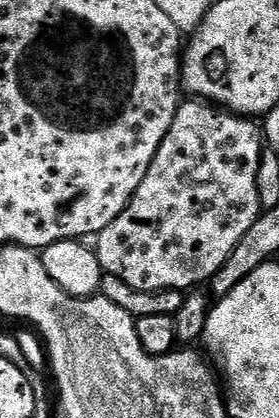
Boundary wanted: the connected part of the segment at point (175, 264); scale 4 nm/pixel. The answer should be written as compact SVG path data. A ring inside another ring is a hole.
M185 100L163 140L143 184L127 208L110 226L96 235L97 259L104 273L119 276L123 284L147 292L201 288L223 268L227 256L262 212L259 200L259 164L263 153L263 130L252 118L230 114L204 100Z

